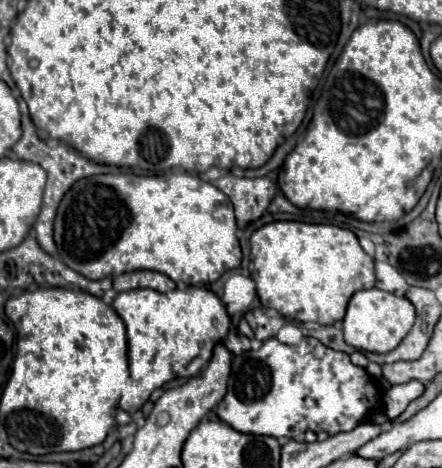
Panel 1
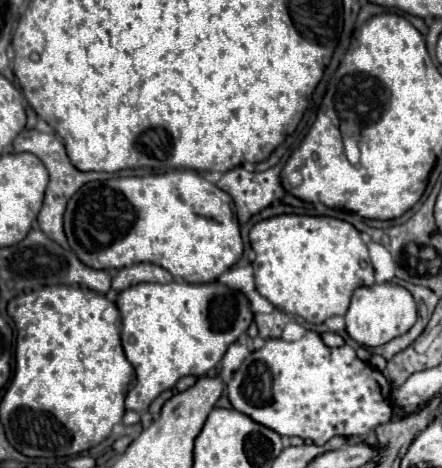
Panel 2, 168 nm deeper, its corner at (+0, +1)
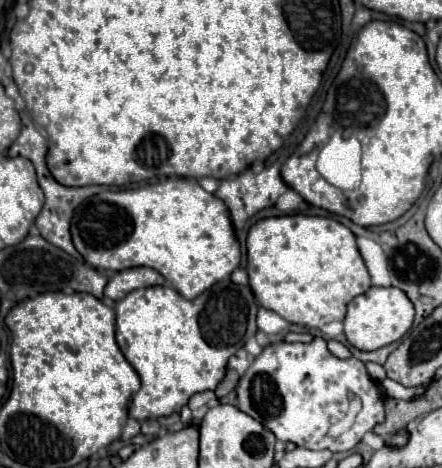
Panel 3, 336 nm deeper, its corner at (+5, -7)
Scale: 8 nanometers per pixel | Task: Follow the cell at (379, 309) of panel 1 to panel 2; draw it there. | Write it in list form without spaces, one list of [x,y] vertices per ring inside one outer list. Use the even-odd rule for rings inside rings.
[[[372,284],[354,292],[350,308],[346,312],[346,332],[362,346],[374,348],[402,336],[416,322],[416,302],[404,286],[396,284]]]

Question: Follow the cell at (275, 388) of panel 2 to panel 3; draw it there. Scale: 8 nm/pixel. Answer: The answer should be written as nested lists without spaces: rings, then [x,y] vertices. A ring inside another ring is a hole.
[[[315,338],[309,344],[275,342],[269,344],[261,356],[253,360],[247,374],[237,386],[237,408],[255,420],[263,422],[277,440],[293,442],[309,450],[329,448],[331,452],[351,450],[365,432],[385,420],[383,392],[379,384],[367,374],[361,360],[337,358],[327,350],[323,338]],[[347,392],[355,392],[363,400],[363,408],[355,418],[355,424],[339,436],[327,436],[329,428],[337,424],[349,410]]]

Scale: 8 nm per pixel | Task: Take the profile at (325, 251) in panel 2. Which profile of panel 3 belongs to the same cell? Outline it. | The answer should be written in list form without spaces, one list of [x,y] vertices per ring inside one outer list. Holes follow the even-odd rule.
[[[273,216],[259,220],[247,236],[247,272],[249,286],[259,304],[277,312],[287,322],[321,328],[333,320],[343,320],[347,304],[371,288],[371,276],[357,250],[355,234],[341,222],[327,216]]]

